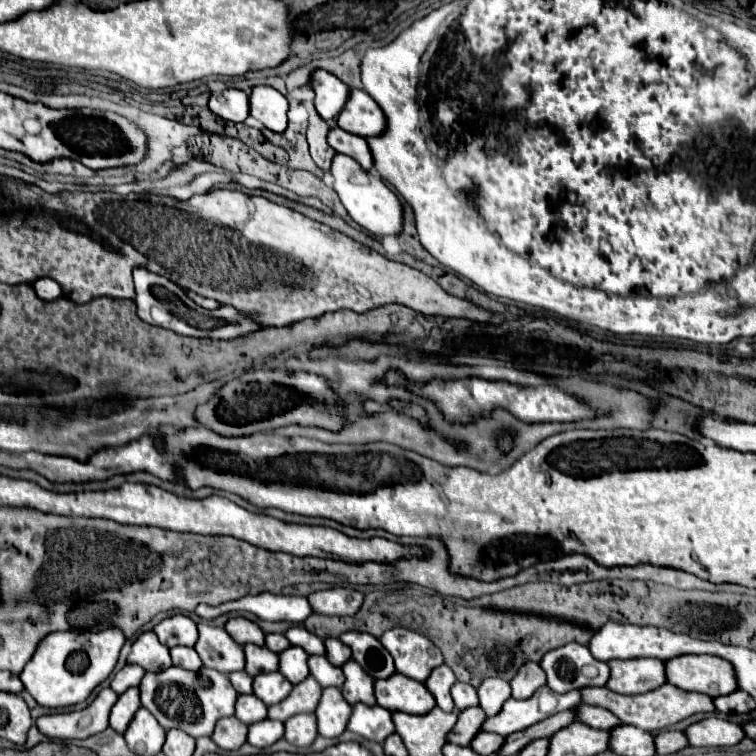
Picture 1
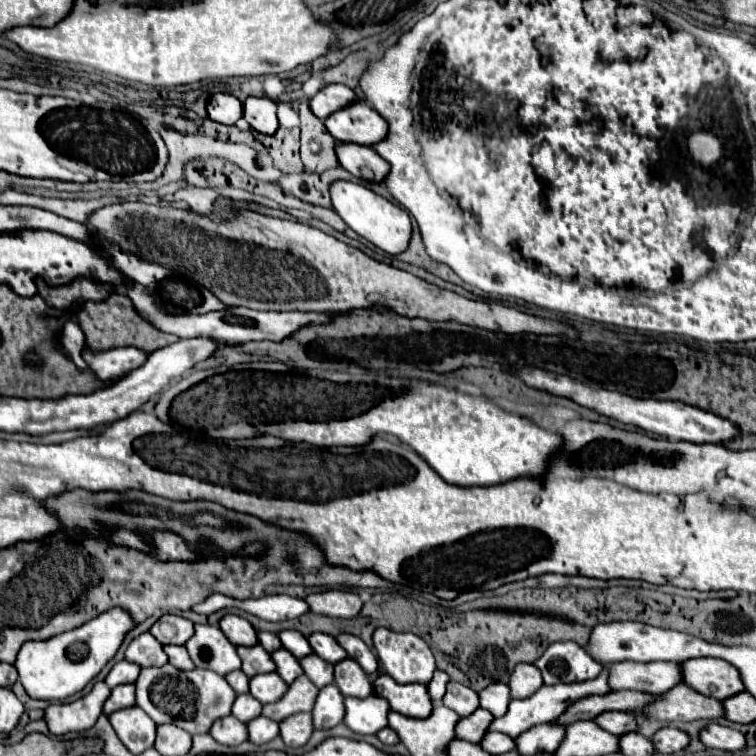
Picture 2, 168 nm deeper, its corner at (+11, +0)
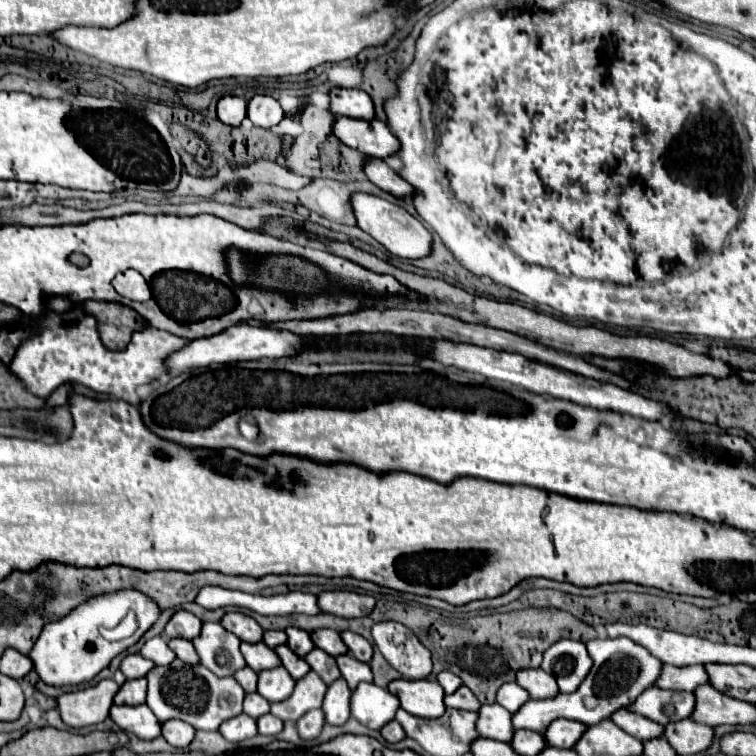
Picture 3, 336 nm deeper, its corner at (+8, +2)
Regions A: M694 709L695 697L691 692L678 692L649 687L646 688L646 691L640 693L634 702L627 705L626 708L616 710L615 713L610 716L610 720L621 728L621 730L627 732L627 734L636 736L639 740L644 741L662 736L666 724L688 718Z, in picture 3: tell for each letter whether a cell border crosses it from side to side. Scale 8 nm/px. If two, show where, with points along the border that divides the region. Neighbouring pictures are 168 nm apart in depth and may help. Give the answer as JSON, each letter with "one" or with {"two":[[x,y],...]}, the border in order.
{"A":{"two":[[625,708],[653,719],[663,727]]}}

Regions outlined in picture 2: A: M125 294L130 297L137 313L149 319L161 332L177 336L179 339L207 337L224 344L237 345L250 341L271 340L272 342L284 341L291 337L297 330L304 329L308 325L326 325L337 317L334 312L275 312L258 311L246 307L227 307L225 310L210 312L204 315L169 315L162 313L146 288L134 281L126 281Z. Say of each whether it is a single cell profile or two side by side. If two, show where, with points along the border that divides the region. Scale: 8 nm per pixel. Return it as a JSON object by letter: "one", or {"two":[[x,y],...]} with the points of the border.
{"A":"one"}

